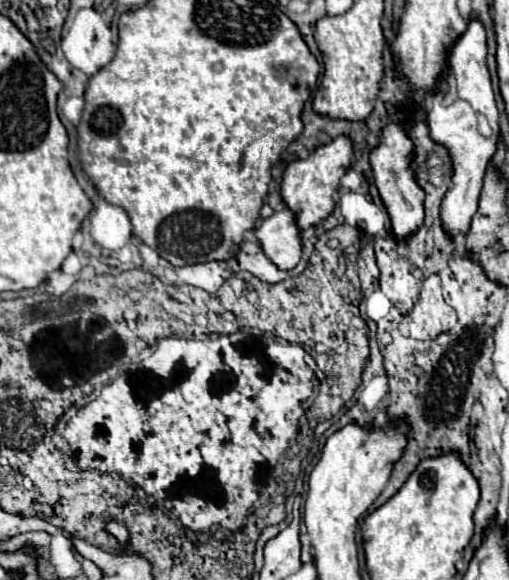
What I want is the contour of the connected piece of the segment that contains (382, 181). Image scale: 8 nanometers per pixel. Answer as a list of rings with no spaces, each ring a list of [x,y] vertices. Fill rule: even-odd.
[[[389,107],[389,115],[393,121],[383,129],[383,143],[375,147],[375,151],[371,151],[369,159],[371,159],[375,185],[393,221],[393,233],[397,237],[407,237],[409,233],[417,231],[423,225],[423,189],[417,187],[413,179],[413,171],[409,169],[409,161],[413,157],[413,141],[405,135],[399,123],[399,119],[409,113],[407,111],[401,113],[397,107]]]

